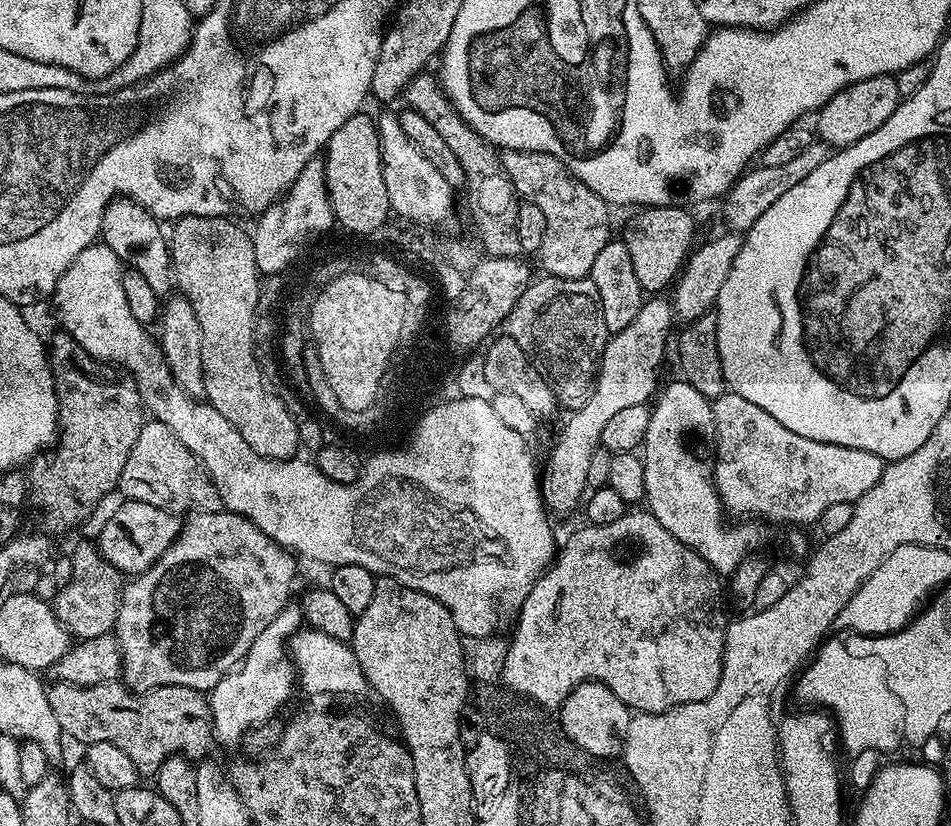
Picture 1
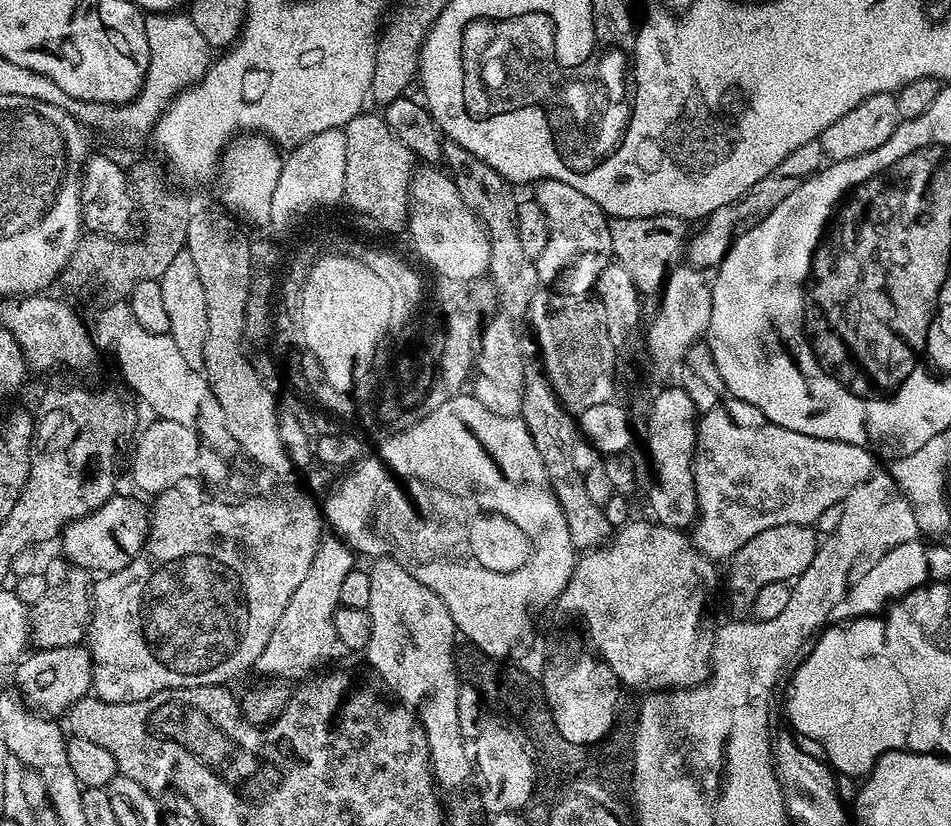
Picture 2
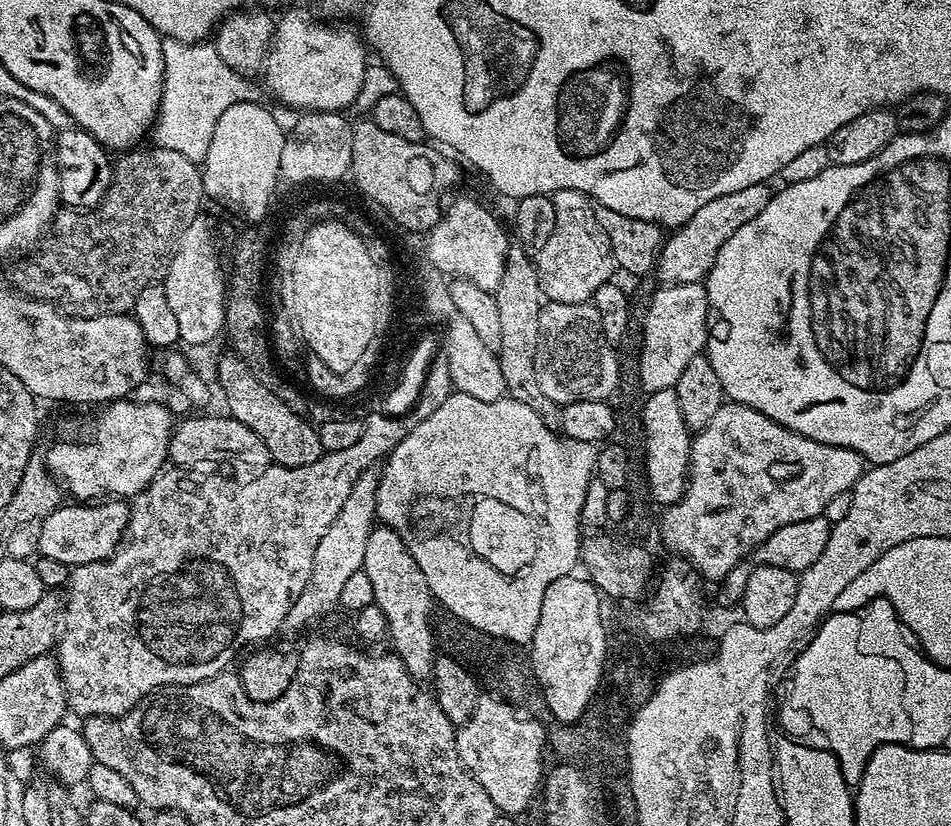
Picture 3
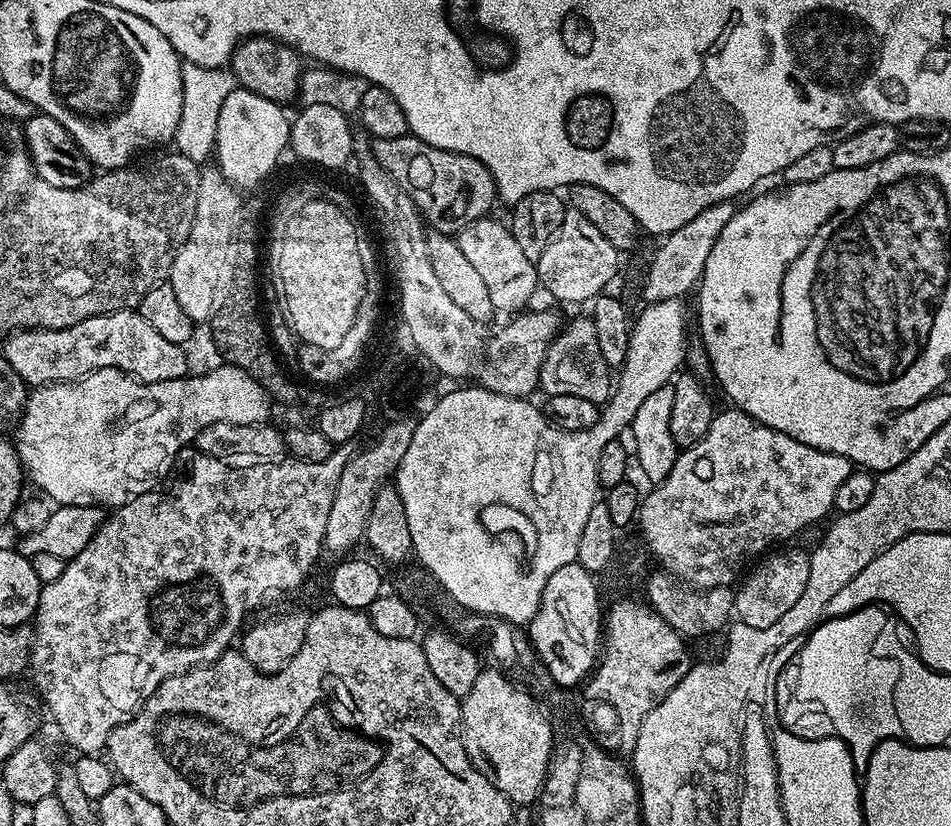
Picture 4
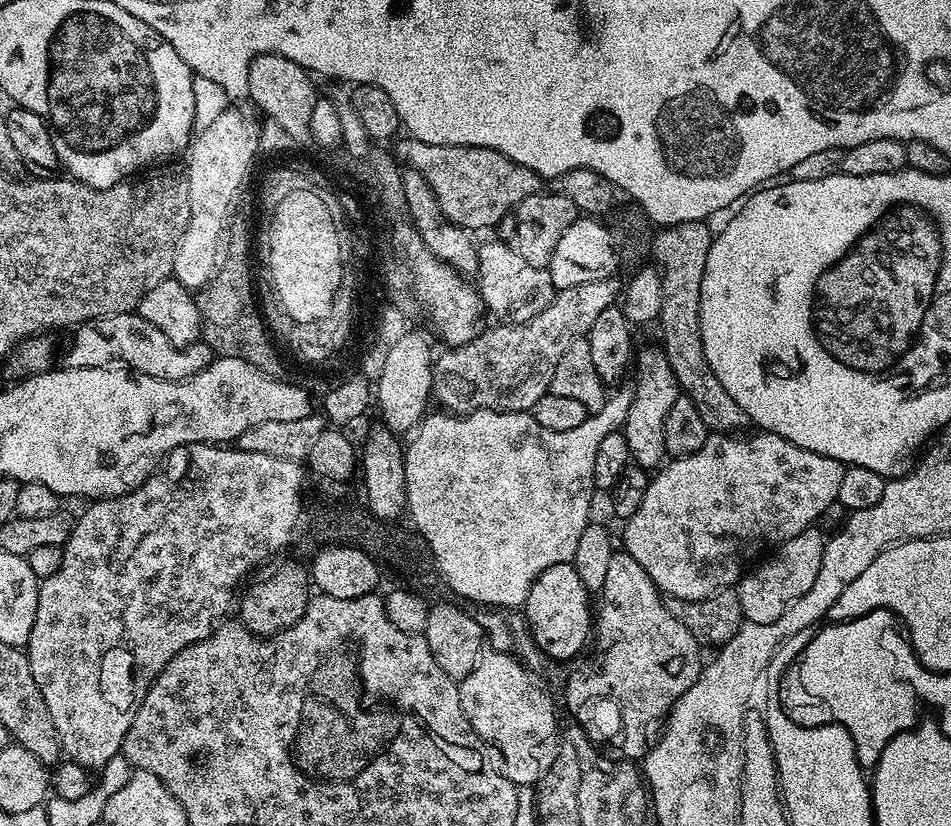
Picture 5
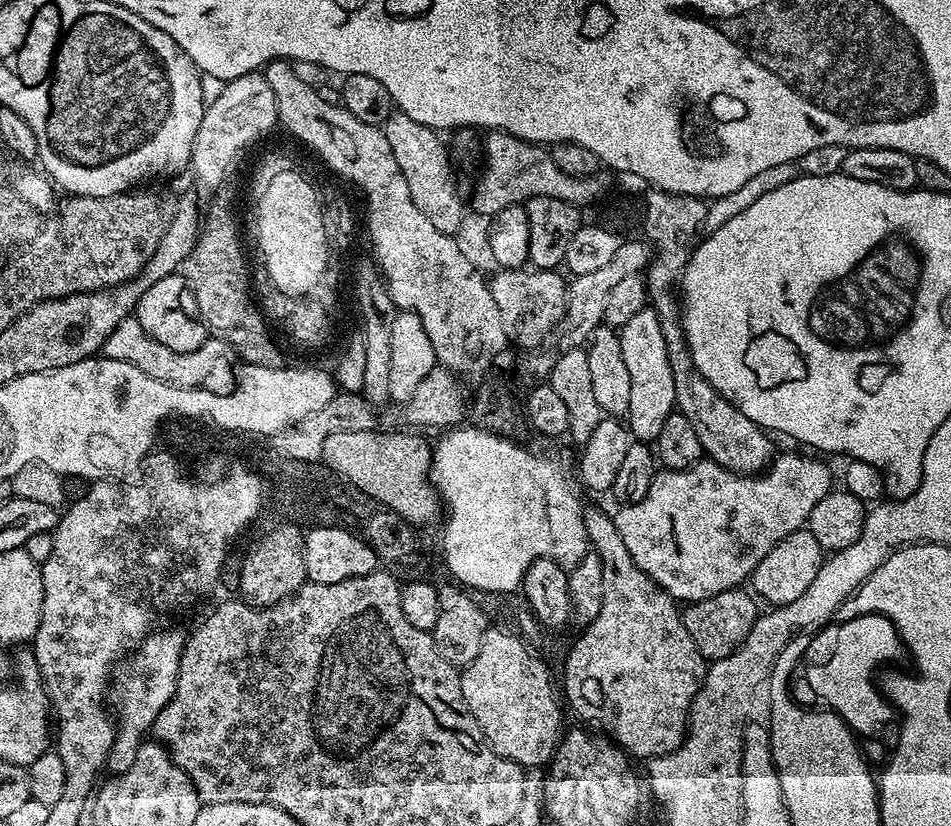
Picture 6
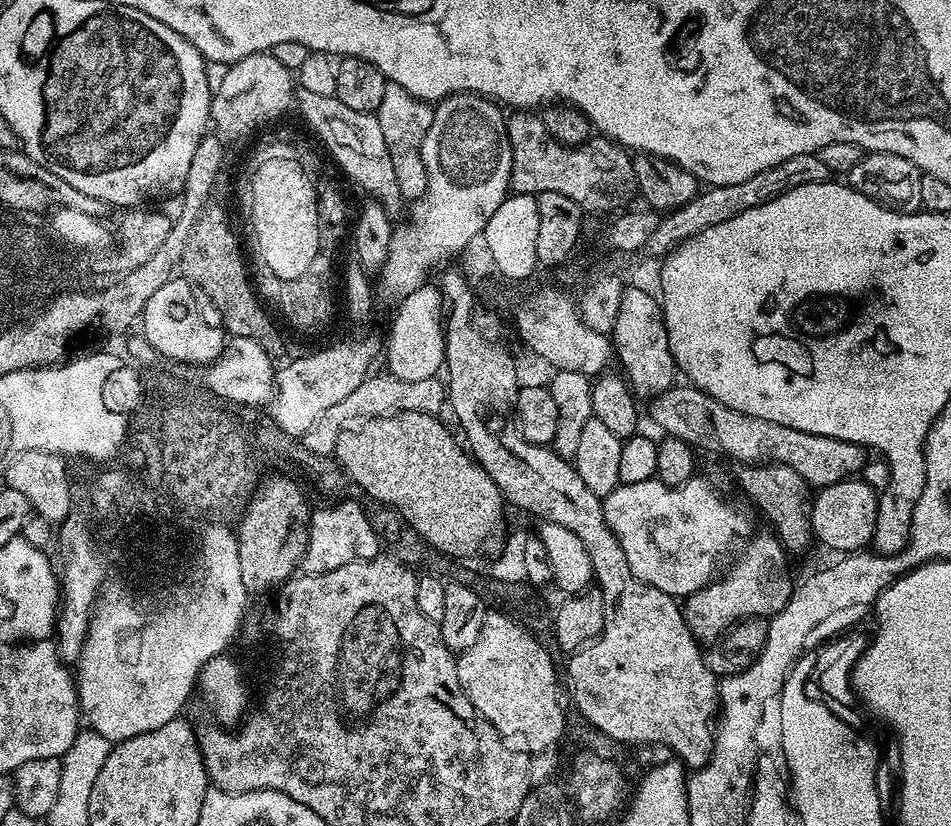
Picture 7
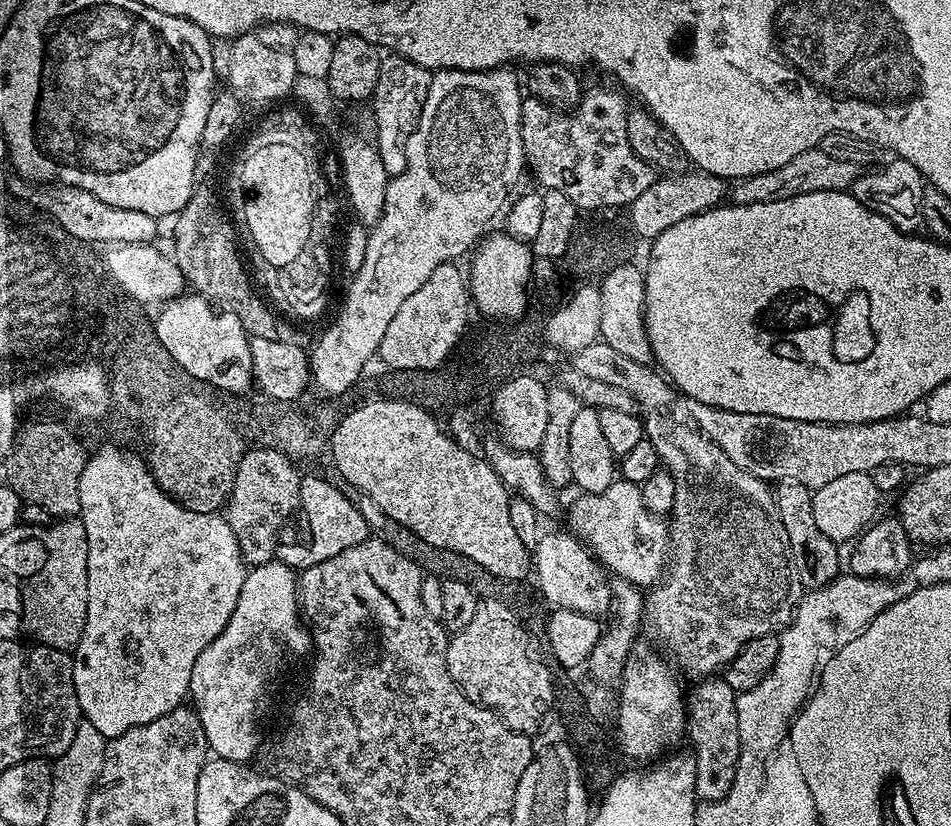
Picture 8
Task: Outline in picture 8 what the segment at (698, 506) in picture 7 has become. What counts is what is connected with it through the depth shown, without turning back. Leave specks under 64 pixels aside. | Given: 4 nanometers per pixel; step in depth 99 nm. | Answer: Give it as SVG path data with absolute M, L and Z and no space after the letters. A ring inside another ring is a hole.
M618 478L610 486L606 486L604 492L585 492L577 497L568 512L567 527L581 541L586 542L592 555L604 565L605 569L615 577L627 580L629 584L635 584L644 590L659 584L670 560L670 528L665 517L656 515L646 506L640 493L640 485Z

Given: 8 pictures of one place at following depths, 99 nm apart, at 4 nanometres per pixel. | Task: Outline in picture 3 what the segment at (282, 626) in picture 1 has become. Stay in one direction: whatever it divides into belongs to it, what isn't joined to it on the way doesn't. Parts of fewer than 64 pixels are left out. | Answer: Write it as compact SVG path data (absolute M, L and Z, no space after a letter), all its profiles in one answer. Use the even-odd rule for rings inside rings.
M375 467L367 468L350 486L350 495L342 502L342 510L338 510L338 518L326 526L326 534L322 534L322 542L318 542L318 550L314 550L314 558L310 566L310 578L306 578L306 586L294 597L290 610L284 619L283 631L300 632L308 628L319 616L324 616L333 607L339 605L342 585L355 572L361 571L366 558L366 538L370 538L377 523L376 495L380 473Z

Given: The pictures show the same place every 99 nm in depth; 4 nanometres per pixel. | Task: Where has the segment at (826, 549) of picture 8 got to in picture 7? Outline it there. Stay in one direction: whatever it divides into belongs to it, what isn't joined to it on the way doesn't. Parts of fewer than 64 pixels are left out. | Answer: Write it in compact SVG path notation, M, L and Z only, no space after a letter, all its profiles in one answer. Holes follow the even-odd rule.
M746 464L739 469L736 480L740 488L764 511L769 522L773 524L775 535L789 553L804 552L814 537L809 516L812 500L810 486L798 474L798 470L790 470L790 466L781 464Z

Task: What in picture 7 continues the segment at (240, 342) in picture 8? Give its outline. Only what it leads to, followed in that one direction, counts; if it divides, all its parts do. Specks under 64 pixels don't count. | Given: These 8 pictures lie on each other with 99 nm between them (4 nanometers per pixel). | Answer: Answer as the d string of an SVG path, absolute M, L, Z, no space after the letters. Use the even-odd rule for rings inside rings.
M170 278L159 288L154 290L150 302L146 302L144 315L138 324L142 335L150 346L154 346L157 357L177 360L180 364L200 364L207 366L220 357L220 352L226 343L226 333L223 327L215 323L207 324L196 312L191 312L193 285L187 279Z

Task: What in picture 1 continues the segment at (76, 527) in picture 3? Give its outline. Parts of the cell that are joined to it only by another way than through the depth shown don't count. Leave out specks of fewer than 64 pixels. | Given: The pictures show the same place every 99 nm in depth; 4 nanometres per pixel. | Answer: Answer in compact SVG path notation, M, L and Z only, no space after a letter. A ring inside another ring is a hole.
M125 499L123 503L124 505L101 526L98 550L106 558L106 562L113 564L125 577L131 578L140 576L146 570L150 570L150 566L154 566L154 562L158 562L158 558L162 558L162 554L166 554L166 550L178 538L182 520L177 513L167 512L165 508L159 508L158 506L150 506L146 502Z

